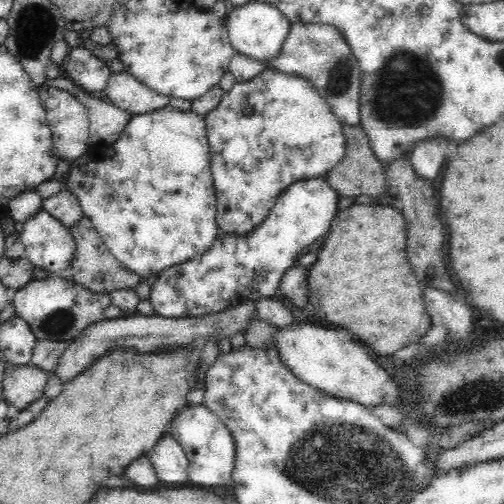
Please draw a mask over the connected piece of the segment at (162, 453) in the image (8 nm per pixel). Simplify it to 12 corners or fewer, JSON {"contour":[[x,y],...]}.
{"contour":[[163,435],[148,454],[159,482],[188,482],[179,441]]}

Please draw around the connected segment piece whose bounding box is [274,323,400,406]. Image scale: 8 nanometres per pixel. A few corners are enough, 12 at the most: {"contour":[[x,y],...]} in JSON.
{"contour":[[316,323],[277,328],[282,364],[328,396],[396,404],[360,344]]}

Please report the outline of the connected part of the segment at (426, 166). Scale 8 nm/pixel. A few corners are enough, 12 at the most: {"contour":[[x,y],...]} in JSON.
{"contour":[[428,137],[414,145],[411,166],[431,182],[444,166],[446,137]]}

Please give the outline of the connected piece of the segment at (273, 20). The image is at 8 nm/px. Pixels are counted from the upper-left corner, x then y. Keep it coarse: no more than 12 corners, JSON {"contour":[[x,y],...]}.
{"contour":[[264,1],[226,17],[235,52],[268,61],[292,25],[281,7]]}

